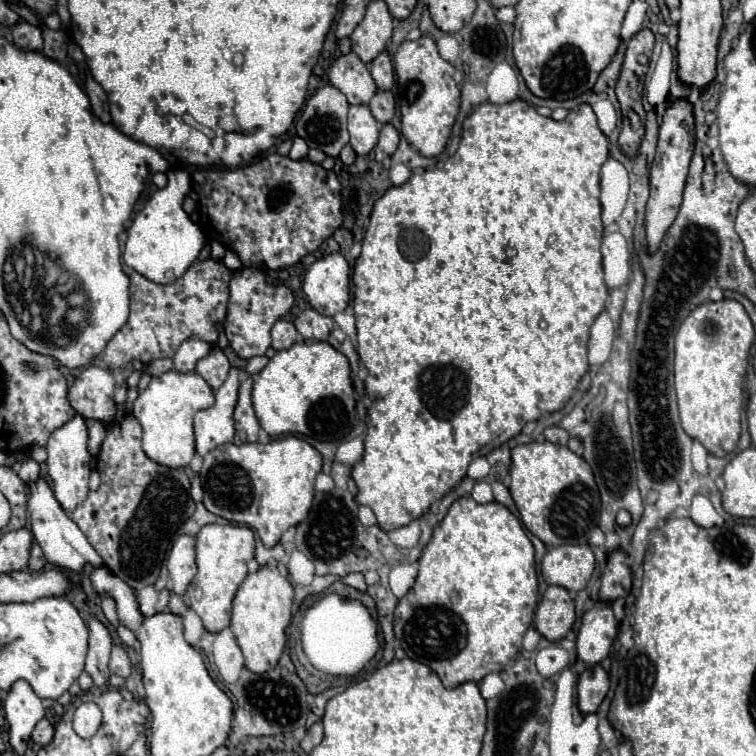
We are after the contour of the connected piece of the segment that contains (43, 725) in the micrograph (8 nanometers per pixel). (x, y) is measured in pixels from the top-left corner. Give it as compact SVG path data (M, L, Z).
M42 718L42 720L36 724L34 732L32 732L32 740L34 740L36 744L40 744L40 746L46 746L46 744L52 740L52 736L54 736L52 724L50 724L46 718Z

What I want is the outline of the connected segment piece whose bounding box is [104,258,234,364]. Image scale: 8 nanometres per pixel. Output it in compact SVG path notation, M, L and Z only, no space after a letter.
M196 260L182 278L178 278L172 284L156 284L148 278L144 278L142 274L128 270L130 276L130 318L128 324L106 344L104 352L128 352L128 364L132 360L140 360L140 362L150 362L156 358L172 358L174 352L180 348L180 344L188 338L200 338L208 344L216 344L218 340L218 324L224 324L226 320L226 312L228 312L228 298L230 298L230 278L234 276L234 270L226 268L222 260Z

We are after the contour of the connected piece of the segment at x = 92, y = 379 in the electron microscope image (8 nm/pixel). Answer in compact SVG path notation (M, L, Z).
M90 366L82 370L82 374L68 390L70 406L86 420L94 418L94 420L112 424L116 416L114 388L116 388L114 376L108 370Z

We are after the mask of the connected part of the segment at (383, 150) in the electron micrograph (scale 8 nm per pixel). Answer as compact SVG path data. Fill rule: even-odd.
M384 124L382 130L380 130L378 144L376 144L376 148L374 148L376 160L382 162L386 156L392 156L392 154L396 152L396 148L398 148L398 140L400 140L400 136L398 136L396 128L394 128L392 124Z

